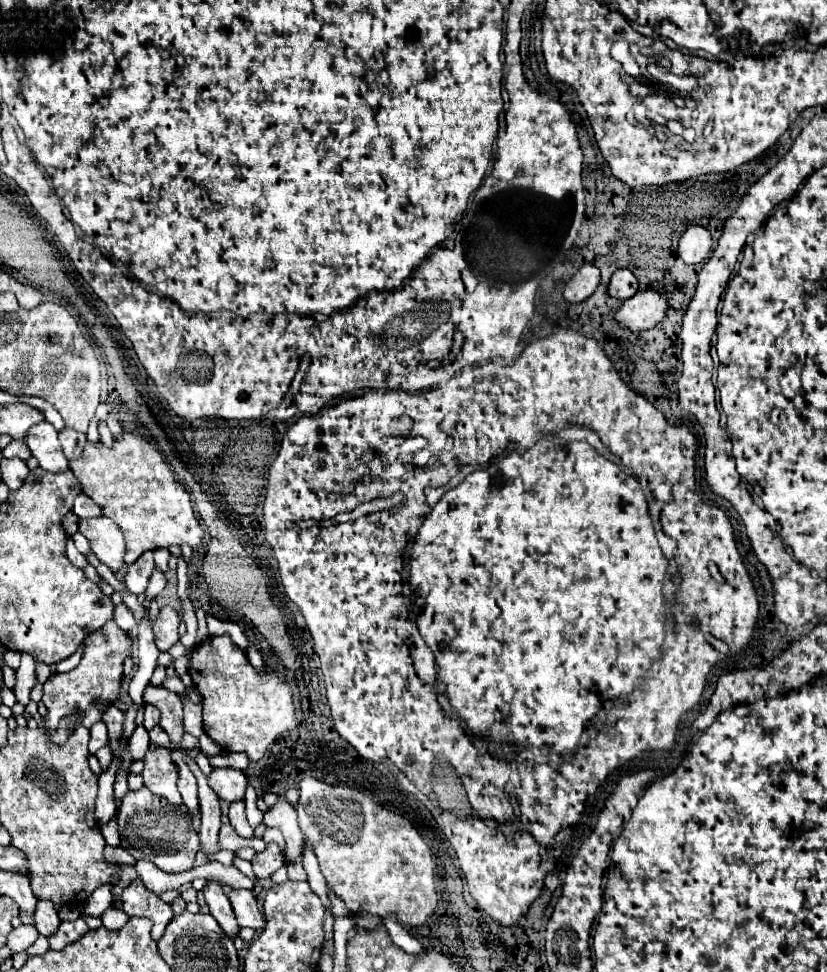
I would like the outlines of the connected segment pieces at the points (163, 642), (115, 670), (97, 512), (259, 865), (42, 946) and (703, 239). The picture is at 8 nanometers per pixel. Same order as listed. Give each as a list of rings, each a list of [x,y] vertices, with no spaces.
[[[162,607],[158,619],[154,621],[154,641],[160,651],[168,651],[174,643],[178,643],[178,625],[180,611],[176,607]]]
[[[108,621],[100,631],[88,635],[84,641],[86,649],[82,661],[70,673],[54,675],[50,681],[44,683],[44,697],[42,703],[46,705],[48,713],[42,717],[40,727],[56,729],[60,719],[76,715],[84,727],[92,727],[96,721],[102,719],[106,707],[110,707],[120,697],[120,681],[122,681],[122,663],[132,653],[130,637],[116,627],[114,621]]]
[[[80,493],[74,501],[74,513],[78,519],[90,519],[90,517],[100,517],[102,509],[84,493]]]
[[[268,843],[266,851],[256,853],[254,859],[252,859],[256,879],[268,879],[282,865],[284,865],[284,857],[282,857],[282,851],[280,851],[280,847],[276,843]]]
[[[40,935],[40,937],[26,949],[26,953],[28,953],[28,955],[44,955],[48,949],[50,949],[50,947],[48,947],[48,939]]]
[[[700,225],[688,227],[688,229],[682,233],[680,241],[678,241],[678,257],[680,257],[684,263],[688,263],[688,265],[692,265],[692,263],[702,263],[704,259],[708,259],[710,251],[712,251],[712,237],[710,237],[710,233],[708,233],[704,227],[700,227]]]

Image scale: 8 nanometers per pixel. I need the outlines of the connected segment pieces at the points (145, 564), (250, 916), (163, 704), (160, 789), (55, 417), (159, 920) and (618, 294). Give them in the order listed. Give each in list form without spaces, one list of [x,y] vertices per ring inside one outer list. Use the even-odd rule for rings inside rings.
[[[146,551],[144,555],[140,555],[133,564],[128,566],[127,575],[124,577],[126,589],[132,595],[144,593],[146,587],[148,587],[148,581],[150,581],[152,571],[154,571],[154,559],[152,559],[152,553]]]
[[[238,889],[238,891],[232,891],[228,895],[228,899],[232,903],[232,909],[234,909],[234,915],[236,915],[236,921],[240,927],[250,927],[250,929],[264,927],[264,917],[258,909],[258,903],[256,903],[252,891]]]
[[[148,685],[144,689],[144,703],[154,705],[160,711],[160,727],[170,735],[170,739],[178,745],[184,729],[182,729],[182,701],[176,693],[164,689],[164,687],[154,687]]]
[[[158,747],[156,751],[148,751],[144,757],[144,785],[160,797],[166,797],[172,805],[184,805],[180,793],[176,789],[176,767],[172,767],[172,759],[168,759],[168,749]]]
[[[25,395],[18,396],[20,403],[30,405],[41,410],[45,416],[46,421],[50,422],[57,431],[61,431],[65,427],[65,423],[61,415],[54,409],[54,407],[44,399],[39,397],[28,397]]]
[[[136,879],[136,883],[130,883],[124,889],[120,909],[128,917],[148,917],[154,923],[154,929],[152,929],[154,941],[162,939],[166,925],[174,917],[170,905],[160,901],[160,897],[154,895],[152,891],[148,891],[140,879]]]
[[[618,269],[608,283],[608,295],[612,295],[614,299],[628,299],[632,295],[636,295],[638,291],[638,281],[634,277],[632,271],[628,269]]]

